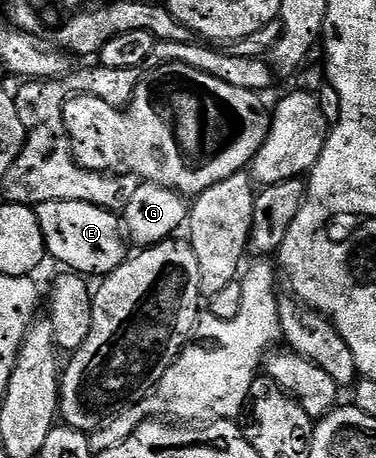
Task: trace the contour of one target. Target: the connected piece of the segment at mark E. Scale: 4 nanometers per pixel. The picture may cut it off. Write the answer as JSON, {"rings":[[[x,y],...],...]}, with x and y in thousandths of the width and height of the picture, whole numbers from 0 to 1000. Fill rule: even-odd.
{"rings":[[[122,439],[104,443],[90,459],[112,491],[120,550],[136,563],[141,557],[154,572],[173,574],[181,581],[173,585],[199,598],[274,605],[314,587],[343,563],[343,533],[324,502],[322,472],[311,463],[239,448],[229,439]]]}

